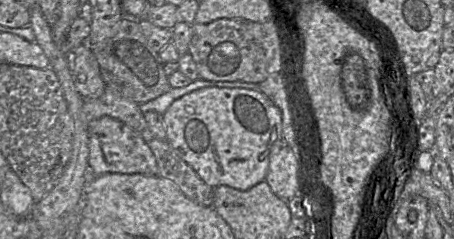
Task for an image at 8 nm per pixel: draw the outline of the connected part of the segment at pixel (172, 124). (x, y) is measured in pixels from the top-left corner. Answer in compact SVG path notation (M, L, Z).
M204 87L176 99L162 117L169 145L212 188L226 185L239 190L248 190L264 181L271 157L283 145L287 145L282 135L281 110L261 91Z

